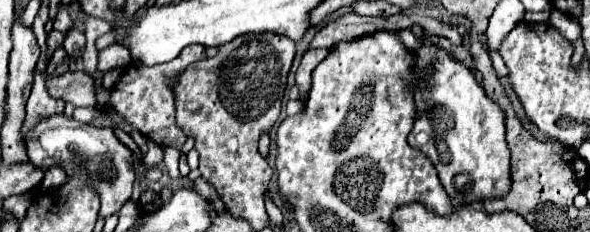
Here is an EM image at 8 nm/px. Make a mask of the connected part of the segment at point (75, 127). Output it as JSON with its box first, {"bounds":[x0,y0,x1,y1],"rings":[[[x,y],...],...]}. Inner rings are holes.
{"bounds":[27,114,135,216],"rings":[[[65,114],[47,116],[39,120],[33,130],[27,132],[27,154],[31,164],[39,168],[51,168],[61,166],[69,176],[77,168],[85,168],[91,174],[91,182],[97,188],[101,196],[101,210],[99,214],[111,216],[113,212],[119,212],[119,208],[131,198],[131,188],[135,182],[135,170],[133,170],[133,156],[127,146],[123,146],[111,128],[99,128],[93,124],[83,124],[73,118],[67,118]]]}

